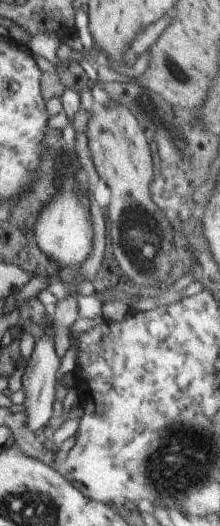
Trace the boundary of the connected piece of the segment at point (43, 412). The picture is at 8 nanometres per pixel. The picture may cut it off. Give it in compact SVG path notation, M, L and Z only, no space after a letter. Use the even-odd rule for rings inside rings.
M54 333L37 338L22 377L26 391L27 427L34 432L53 419L52 404L61 358L54 349Z

